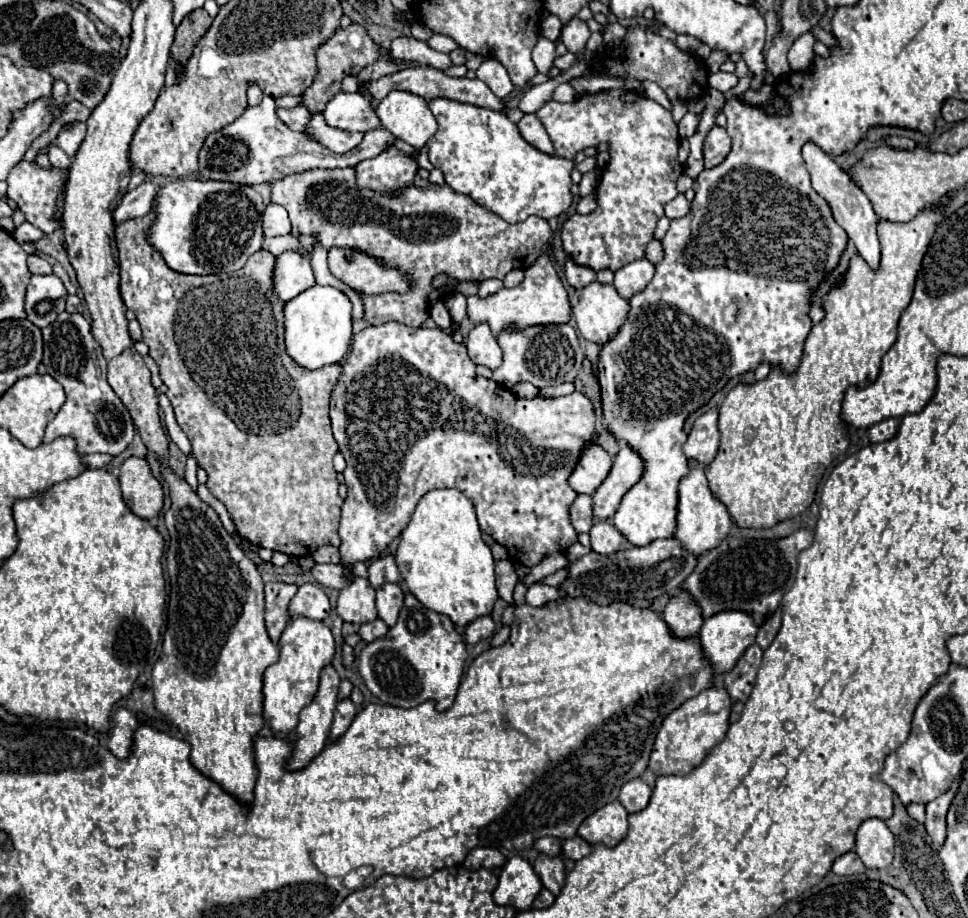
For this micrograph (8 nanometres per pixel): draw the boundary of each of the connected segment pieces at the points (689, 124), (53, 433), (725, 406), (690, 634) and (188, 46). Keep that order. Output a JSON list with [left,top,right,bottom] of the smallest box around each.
[[678,112,700,138],[42,312,134,456],[706,194,950,528],[662,592,704,638],[172,8,212,64]]

